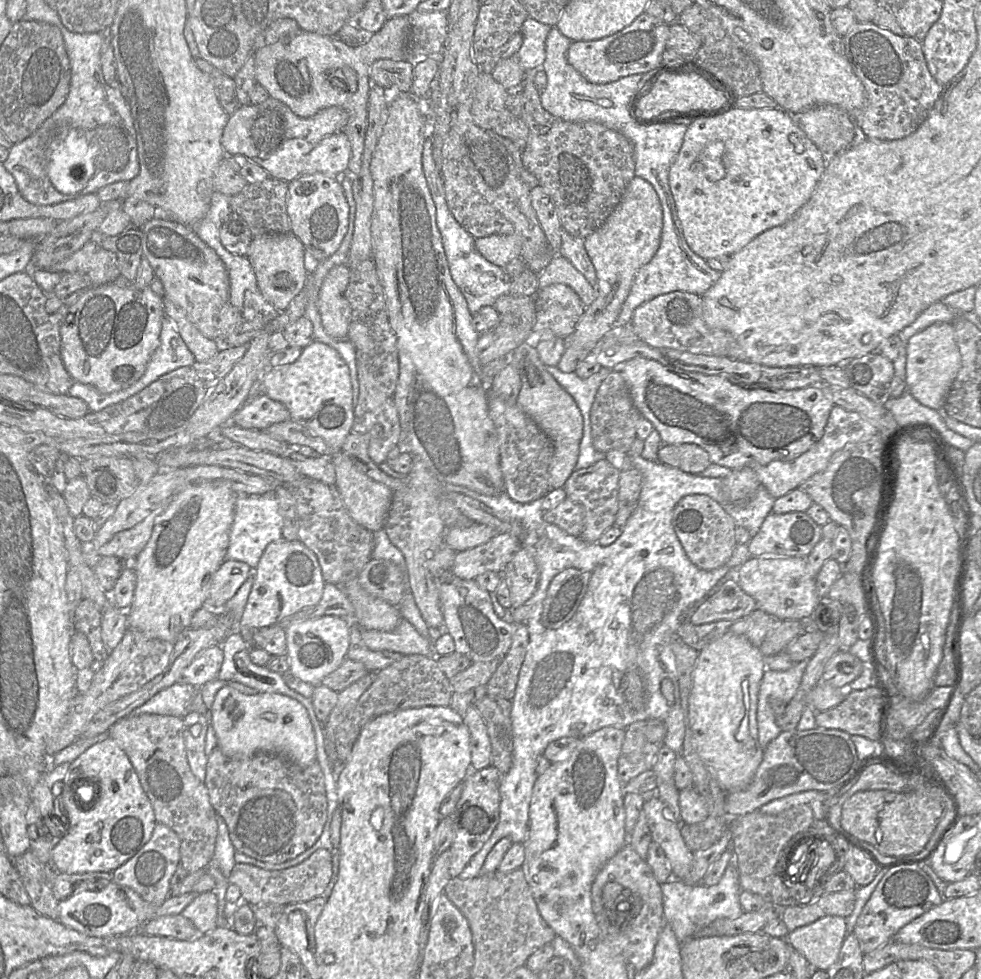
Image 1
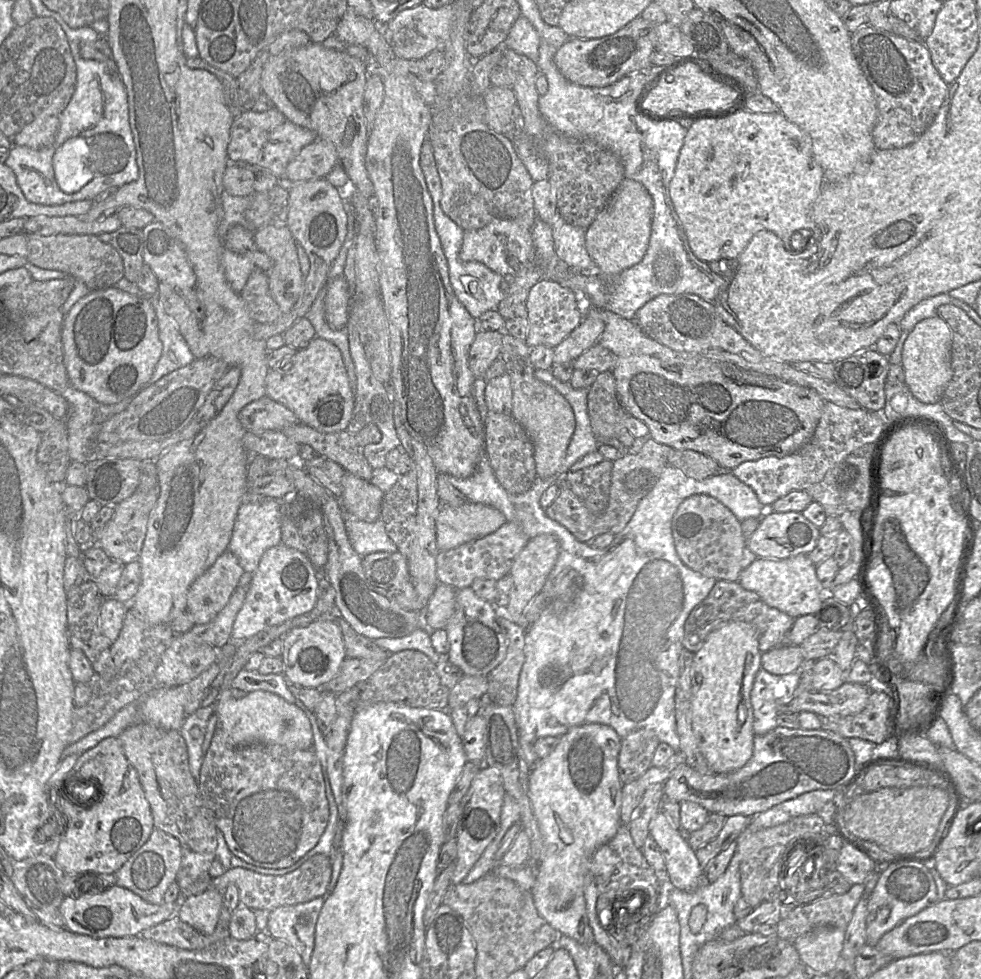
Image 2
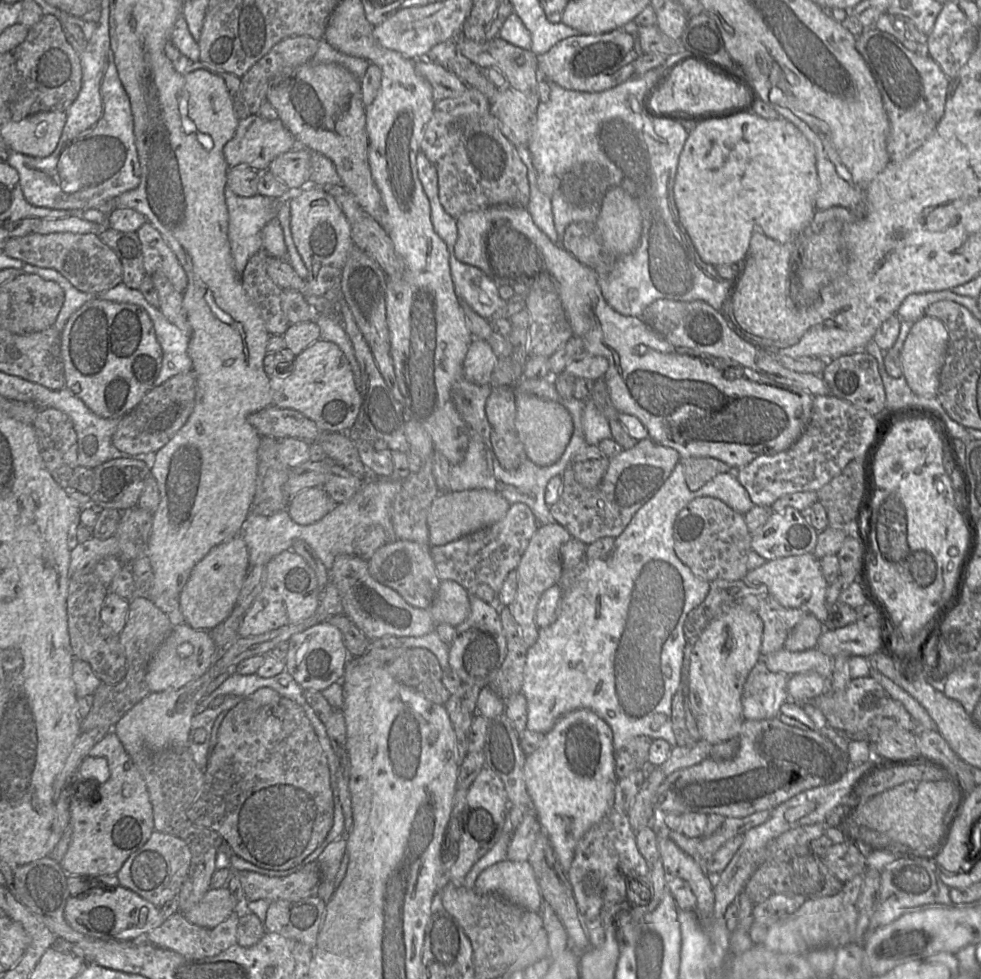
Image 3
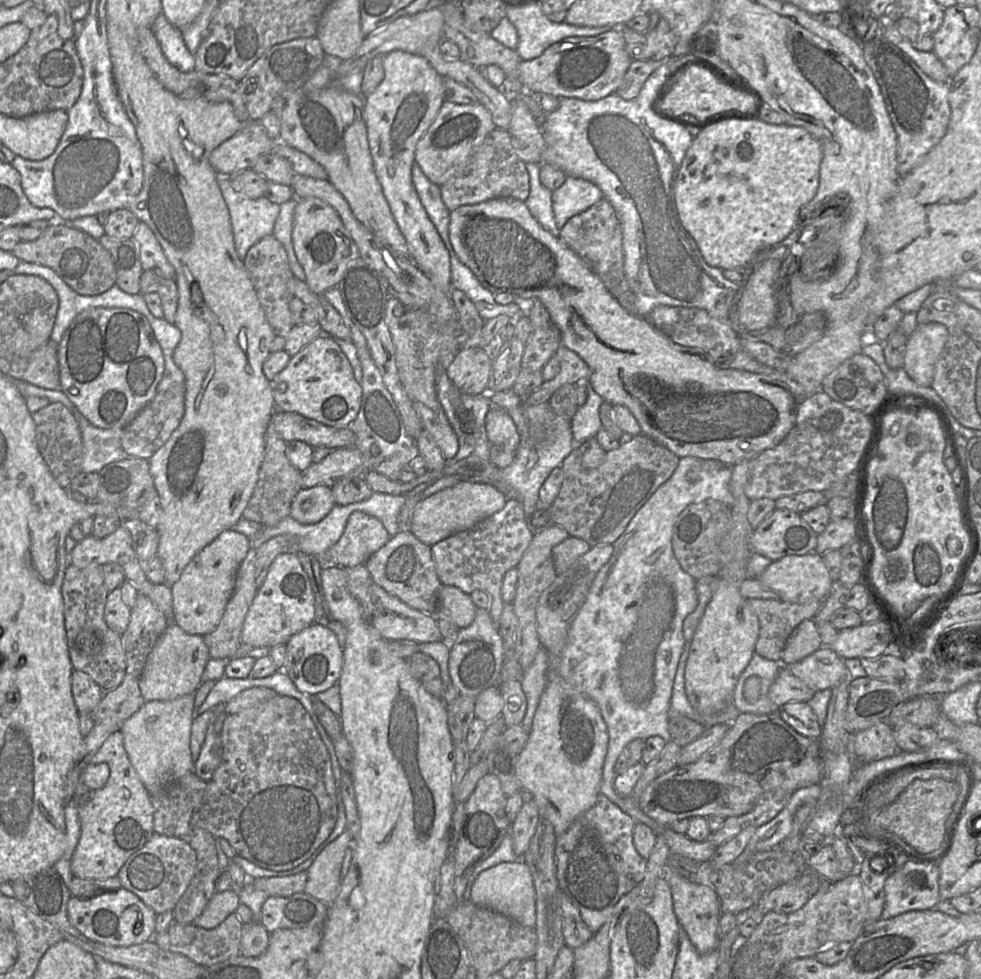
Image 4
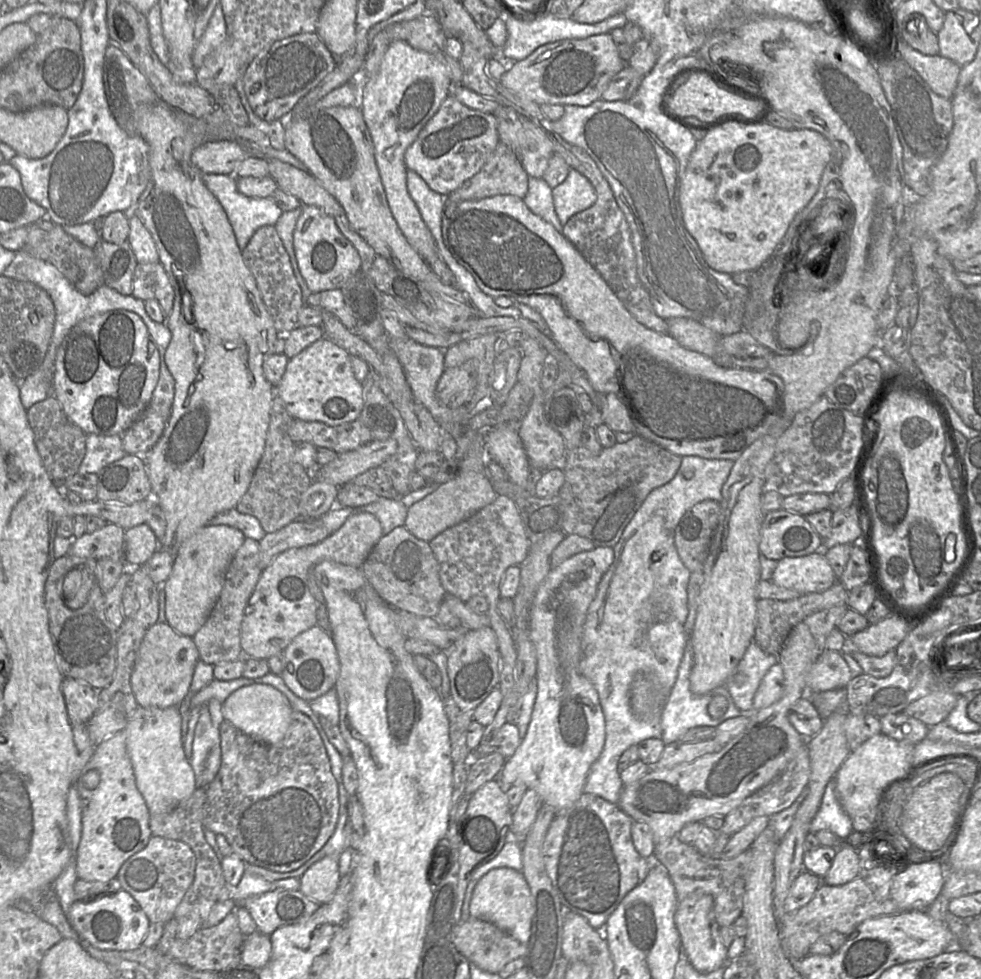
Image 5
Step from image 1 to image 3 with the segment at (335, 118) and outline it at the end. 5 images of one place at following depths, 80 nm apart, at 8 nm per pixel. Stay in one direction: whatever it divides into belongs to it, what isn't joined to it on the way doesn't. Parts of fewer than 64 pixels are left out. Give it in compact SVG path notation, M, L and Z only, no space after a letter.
M254 114L239 121L234 136L224 146L223 154L230 168L249 166L254 170L268 170L269 164L277 156L298 146L296 138L279 118L267 120Z

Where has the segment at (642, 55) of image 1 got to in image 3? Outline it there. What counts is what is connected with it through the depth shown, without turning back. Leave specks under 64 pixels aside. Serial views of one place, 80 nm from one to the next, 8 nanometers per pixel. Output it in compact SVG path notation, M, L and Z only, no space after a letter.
M634 20L607 33L578 35L556 43L549 51L537 56L539 80L546 79L567 90L601 92L611 89L632 77L634 62L642 51Z

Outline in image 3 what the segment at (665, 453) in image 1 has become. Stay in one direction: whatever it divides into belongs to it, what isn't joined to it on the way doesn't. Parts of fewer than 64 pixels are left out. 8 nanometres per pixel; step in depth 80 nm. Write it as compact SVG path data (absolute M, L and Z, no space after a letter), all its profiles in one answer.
M680 457L680 463L684 468L686 484L691 491L700 489L717 474L734 471L729 465L711 457Z

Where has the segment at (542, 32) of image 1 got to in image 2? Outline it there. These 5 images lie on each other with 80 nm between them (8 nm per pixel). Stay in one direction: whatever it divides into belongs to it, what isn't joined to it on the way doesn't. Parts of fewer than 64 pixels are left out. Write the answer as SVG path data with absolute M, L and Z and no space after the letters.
M521 15L512 26L504 46L537 63L540 43L541 38L534 26L526 17Z

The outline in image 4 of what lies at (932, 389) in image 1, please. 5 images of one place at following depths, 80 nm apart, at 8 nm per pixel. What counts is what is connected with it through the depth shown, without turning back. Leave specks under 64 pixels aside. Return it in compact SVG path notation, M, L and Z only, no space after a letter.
M940 323L918 324L908 338L903 368L917 384L931 387L935 365L948 340L948 330Z

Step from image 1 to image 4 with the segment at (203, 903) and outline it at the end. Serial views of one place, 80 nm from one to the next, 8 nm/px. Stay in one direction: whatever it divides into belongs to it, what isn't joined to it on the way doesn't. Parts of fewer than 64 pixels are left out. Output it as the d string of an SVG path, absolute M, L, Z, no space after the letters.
M232 889L223 892L216 892L200 916L193 924L205 928L213 929L220 925L231 913L234 913L240 904L239 894Z

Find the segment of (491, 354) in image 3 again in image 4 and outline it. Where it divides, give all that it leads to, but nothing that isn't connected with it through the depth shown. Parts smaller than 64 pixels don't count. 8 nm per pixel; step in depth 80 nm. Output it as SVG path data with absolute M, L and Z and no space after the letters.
M481 347L460 348L446 369L452 384L466 394L478 395L487 392L493 359Z

